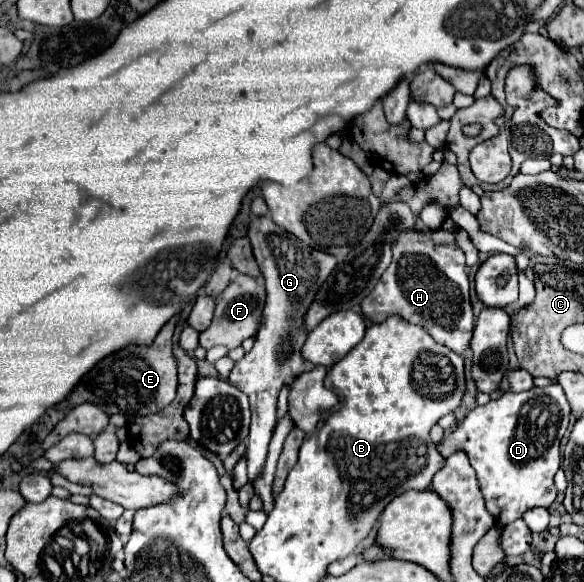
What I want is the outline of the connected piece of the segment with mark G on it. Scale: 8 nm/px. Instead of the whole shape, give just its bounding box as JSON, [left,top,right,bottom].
[228,217,336,481]

